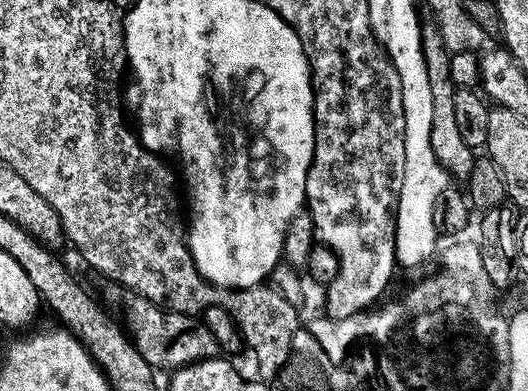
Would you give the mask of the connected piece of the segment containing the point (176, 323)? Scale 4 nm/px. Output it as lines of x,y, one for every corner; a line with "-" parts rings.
126,294
122,300
122,312
126,315
125,327
132,337
133,344
155,370
163,368
166,374
176,368
183,368
201,360
213,360
220,349
212,330
197,315
188,312
173,312
153,304
148,298

